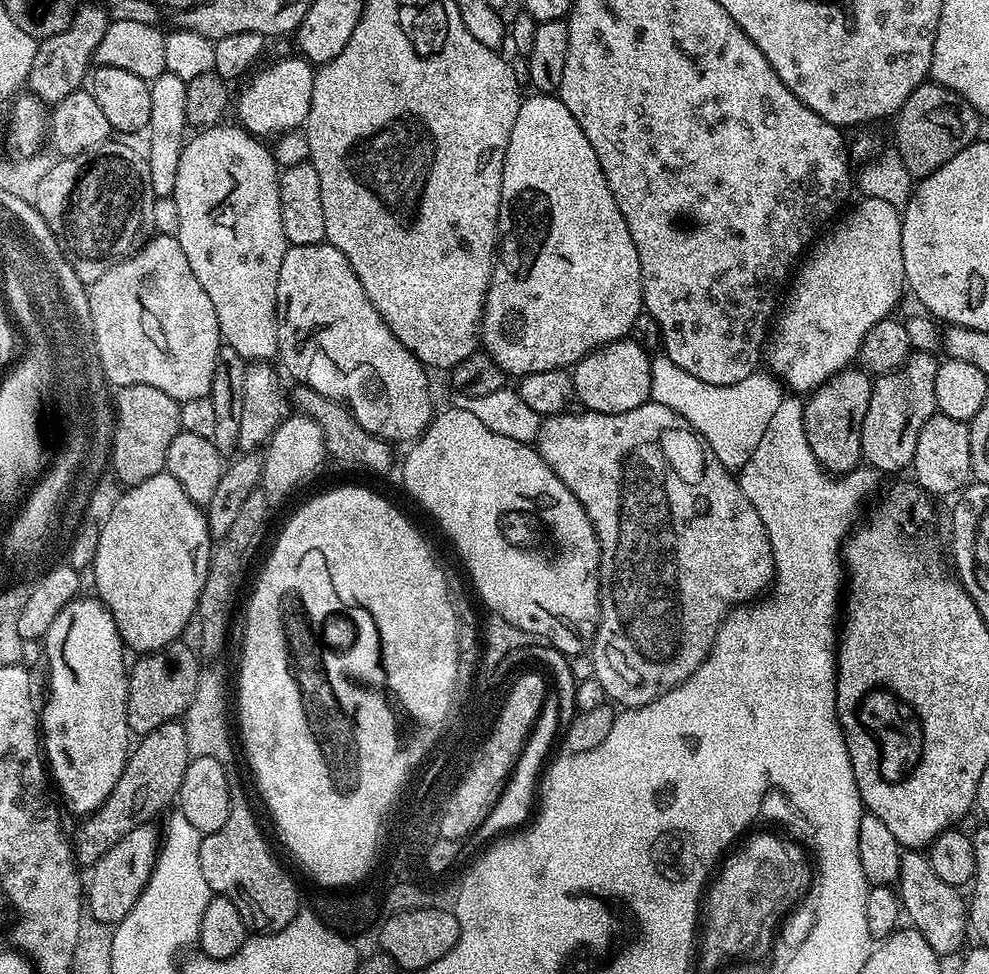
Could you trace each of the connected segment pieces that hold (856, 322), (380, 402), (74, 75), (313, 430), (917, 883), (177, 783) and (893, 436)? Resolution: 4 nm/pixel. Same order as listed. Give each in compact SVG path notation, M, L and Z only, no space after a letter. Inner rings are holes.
M864 196L861 204L821 242L817 243L811 249L812 257L799 265L800 273L791 281L792 293L788 296L788 301L779 309L778 315L774 320L774 327L771 329L770 335L766 340L766 368L771 375L782 381L785 389L791 390L796 394L810 394L818 386L822 386L822 382L826 382L834 374L838 374L842 369L849 367L859 357L860 347L866 338L866 334L870 334L870 330L878 322L889 319L893 315L892 312L896 308L896 303L900 300L900 295L905 295L906 281L904 279L904 263L902 262L902 212L901 209L890 206L890 202L882 202L879 198L870 198Z
M327 242L288 247L282 258L282 270L278 270L276 317L278 360L284 363L283 371L288 371L297 385L312 388L345 405L358 426L379 440L415 442L428 429L434 415L432 392L428 389L429 373L419 358L394 338L390 326L374 310L370 298L366 298L366 290L362 290L362 282L358 282L358 274L354 274L354 266L346 262L342 250Z
M81 3L70 26L66 26L62 34L54 34L37 43L34 66L28 75L26 88L45 105L57 104L59 100L66 98L66 94L74 94L85 87L94 64L96 47L102 42L102 38L106 38L110 23L107 8L96 4Z
M288 414L280 421L280 425L274 430L272 437L262 452L264 469L260 475L260 488L266 494L269 505L276 506L279 500L284 500L307 476L312 476L320 468L320 463L326 460L324 451L324 435L320 429L320 424L314 422L310 417L303 414Z
M901 851L898 895L907 923L920 932L926 942L930 942L937 956L947 958L951 952L959 953L965 947L964 931L967 933L970 928L965 899L960 898L958 889L942 882L942 878L934 874L934 866L930 866L923 851Z
M183 723L163 724L158 730L139 737L128 753L128 761L122 770L122 778L118 778L118 786L114 786L108 801L81 823L84 825L76 840L74 836L74 852L79 863L85 866L95 864L115 844L122 842L130 830L138 830L138 826L153 823L157 819L155 816L171 800L173 803L179 797L189 761Z
M913 351L898 370L873 379L870 406L862 422L860 454L865 465L880 472L900 472L911 465L918 434L930 418L937 415L934 398L934 377L938 374L938 360L931 352Z

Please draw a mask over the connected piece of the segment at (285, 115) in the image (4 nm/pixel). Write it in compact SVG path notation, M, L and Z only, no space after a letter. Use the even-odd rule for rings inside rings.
M293 54L285 60L274 61L269 68L262 68L253 71L247 77L248 85L241 90L237 100L235 97L234 112L240 115L239 123L257 138L268 138L268 135L271 137L273 134L301 127L308 119L308 111L316 90L316 73L313 65Z

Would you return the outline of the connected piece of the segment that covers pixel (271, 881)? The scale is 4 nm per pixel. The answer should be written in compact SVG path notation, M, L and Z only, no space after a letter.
M235 774L229 775L228 786L230 802L228 819L217 831L205 835L200 841L202 875L205 876L213 894L224 896L238 908L242 922L245 923L248 930L256 934L277 932L290 926L290 922L295 918L297 912L301 911L300 892L296 889L295 882L284 873L283 866L272 857L272 852L268 849L263 834L260 833L260 824L256 821L251 806L248 805L248 796L244 793L244 788Z

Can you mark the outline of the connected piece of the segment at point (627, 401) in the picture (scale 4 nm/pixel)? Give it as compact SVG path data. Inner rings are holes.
M631 338L603 344L586 354L571 369L572 390L579 407L602 414L626 414L634 406L642 406L650 400L650 370L652 356L649 349L638 346Z

